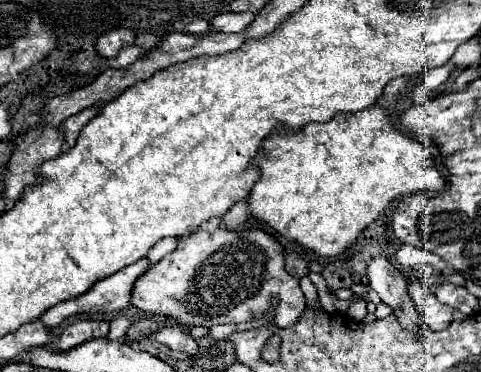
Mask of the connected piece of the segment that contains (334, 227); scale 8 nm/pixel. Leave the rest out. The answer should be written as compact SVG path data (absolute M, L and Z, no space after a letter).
M376 105L358 113L340 113L328 123L310 123L298 133L276 131L262 141L252 163L260 169L260 177L248 197L252 219L320 257L342 255L396 197L416 191L438 193L446 187L446 177L436 169L428 149L418 139L396 133L390 111Z

